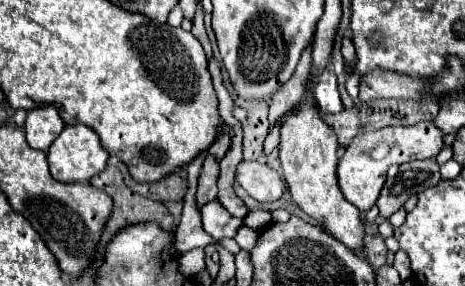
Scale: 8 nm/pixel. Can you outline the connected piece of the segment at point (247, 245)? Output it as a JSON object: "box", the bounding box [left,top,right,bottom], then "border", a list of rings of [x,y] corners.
{"box":[234,225,257,253],"border":[[[242,225],[234,239],[243,250],[250,253],[257,243],[257,236],[257,231]]]}

